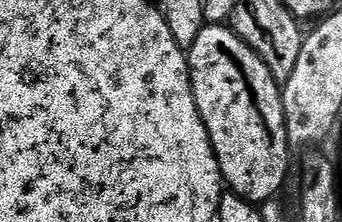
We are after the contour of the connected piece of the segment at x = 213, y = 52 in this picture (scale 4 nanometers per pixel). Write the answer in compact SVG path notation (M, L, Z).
M208 24L202 34L198 34L194 46L187 49L186 55L194 102L210 134L223 183L230 189L231 195L240 196L257 206L263 206L279 197L276 195L288 176L290 145L288 127L284 121L282 88L270 74L270 70L266 70L266 62L262 62L255 50L246 46L246 42L242 42L242 38L238 38L231 27L224 24Z

